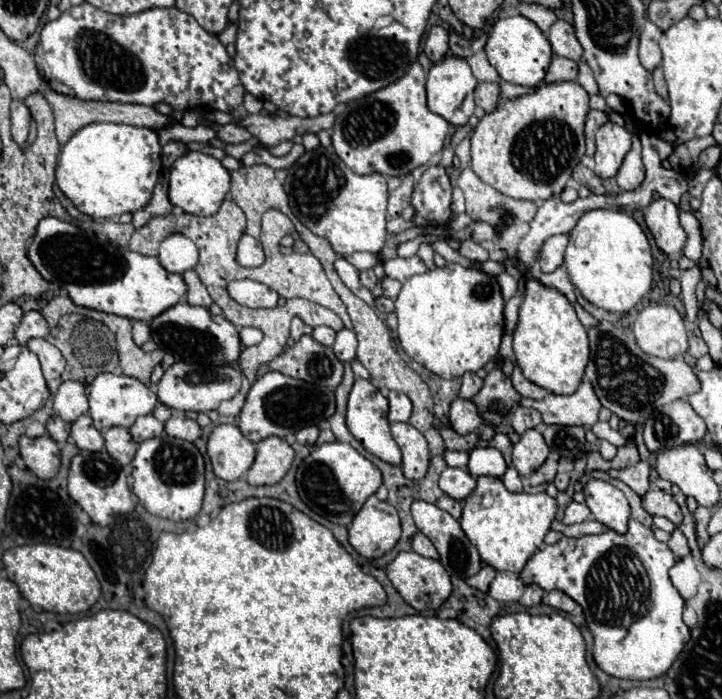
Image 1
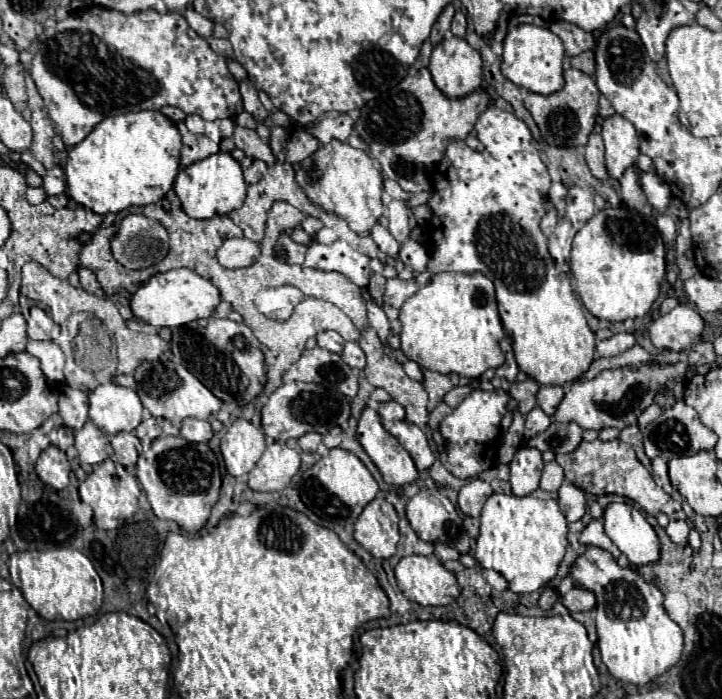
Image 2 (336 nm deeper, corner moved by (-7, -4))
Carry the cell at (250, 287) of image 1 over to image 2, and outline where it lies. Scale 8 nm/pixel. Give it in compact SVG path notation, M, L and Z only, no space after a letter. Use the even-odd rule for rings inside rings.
M283 285L283 287L275 287L275 289L263 289L259 291L259 295L255 297L255 305L257 309L277 321L285 321L291 317L293 307L303 299L305 295L291 285Z

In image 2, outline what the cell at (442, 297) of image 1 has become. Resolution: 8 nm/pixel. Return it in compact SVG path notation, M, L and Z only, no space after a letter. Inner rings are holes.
M437 273L431 277L429 285L421 287L415 295L411 295L403 307L399 309L399 321L403 325L401 329L401 349L407 359L415 361L419 367L437 371L437 373L457 373L461 377L477 379L487 369L497 369L505 357L499 347L499 341L503 339L503 323L499 319L497 311L497 299L495 299L495 285L491 279L487 279L483 273Z

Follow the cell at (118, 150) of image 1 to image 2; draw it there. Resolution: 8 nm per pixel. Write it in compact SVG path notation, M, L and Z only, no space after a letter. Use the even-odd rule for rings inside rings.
M161 111L107 117L69 151L65 163L67 193L75 203L97 215L159 203L171 191L179 173L179 149L177 125Z

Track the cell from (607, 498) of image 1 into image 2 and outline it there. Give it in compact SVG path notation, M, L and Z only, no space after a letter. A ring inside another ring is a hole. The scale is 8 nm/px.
M609 503L603 515L605 533L627 555L631 567L659 559L659 539L643 513L629 503Z

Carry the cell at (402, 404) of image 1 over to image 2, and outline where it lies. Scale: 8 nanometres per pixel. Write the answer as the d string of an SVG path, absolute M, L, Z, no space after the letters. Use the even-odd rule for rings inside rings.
M393 399L387 401L387 403L381 403L377 411L379 411L379 417L381 417L385 423L393 423L393 421L401 421L401 419L405 419L403 405L395 403Z

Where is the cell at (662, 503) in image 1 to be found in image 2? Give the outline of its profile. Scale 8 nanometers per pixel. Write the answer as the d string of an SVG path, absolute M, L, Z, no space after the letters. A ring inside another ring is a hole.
M595 439L591 443L583 441L573 453L557 455L557 463L563 467L565 479L583 491L589 491L595 495L603 495L603 493L623 495L623 497L639 503L653 517L657 517L659 513L675 517L675 513L681 511L681 505L677 501L673 501L661 487L655 485L651 473L635 457L633 447L623 443L621 439L613 439L613 441Z

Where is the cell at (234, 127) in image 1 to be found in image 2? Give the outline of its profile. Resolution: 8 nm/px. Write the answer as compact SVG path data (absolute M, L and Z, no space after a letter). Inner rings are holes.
M237 127L237 129L235 129L235 135L233 135L233 141L235 141L237 149L241 149L247 157L251 157L251 159L261 159L261 161L265 161L267 165L273 165L273 163L275 163L275 155L273 155L271 147L257 137L257 131Z

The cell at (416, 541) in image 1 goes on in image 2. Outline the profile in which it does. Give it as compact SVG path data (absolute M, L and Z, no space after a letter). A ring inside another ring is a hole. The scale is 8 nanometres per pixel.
M435 543L435 557L439 561L449 561L449 559L459 559L459 553L445 543Z

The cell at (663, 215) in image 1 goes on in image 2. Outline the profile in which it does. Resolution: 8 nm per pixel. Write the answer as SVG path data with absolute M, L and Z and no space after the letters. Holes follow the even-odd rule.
M649 171L649 173L641 173L641 187L647 195L647 201L653 205L653 209L657 213L663 213L671 199L669 185L663 179L659 179L659 175Z

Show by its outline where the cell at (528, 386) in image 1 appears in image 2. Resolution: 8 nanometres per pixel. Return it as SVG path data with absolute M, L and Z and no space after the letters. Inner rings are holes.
M539 387L537 405L551 417L563 399L563 387Z

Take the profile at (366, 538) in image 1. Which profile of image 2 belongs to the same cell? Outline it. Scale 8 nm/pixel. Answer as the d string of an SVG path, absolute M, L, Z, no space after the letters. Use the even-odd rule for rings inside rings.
M375 497L355 521L355 541L377 559L395 555L399 543L399 517L391 503Z

